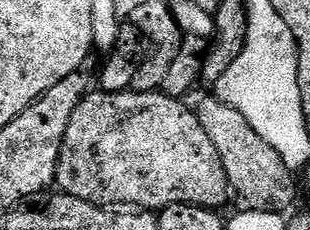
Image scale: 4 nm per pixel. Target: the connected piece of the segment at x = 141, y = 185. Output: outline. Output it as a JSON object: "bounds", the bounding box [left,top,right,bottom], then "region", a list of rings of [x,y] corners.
{"bounds":[55,88,231,212],"region":[[[134,88],[125,90],[121,94],[87,93],[81,100],[81,104],[73,108],[73,116],[69,116],[69,128],[65,128],[65,140],[61,144],[61,156],[55,173],[58,189],[64,195],[94,202],[96,206],[104,208],[138,208],[143,212],[158,212],[173,204],[189,204],[206,210],[223,208],[231,198],[231,185],[225,176],[225,164],[221,164],[221,156],[217,156],[217,148],[213,148],[213,140],[209,140],[205,128],[201,128],[198,113],[192,107],[190,110],[187,104],[186,101],[170,98],[168,94],[162,92],[141,92]]]}

